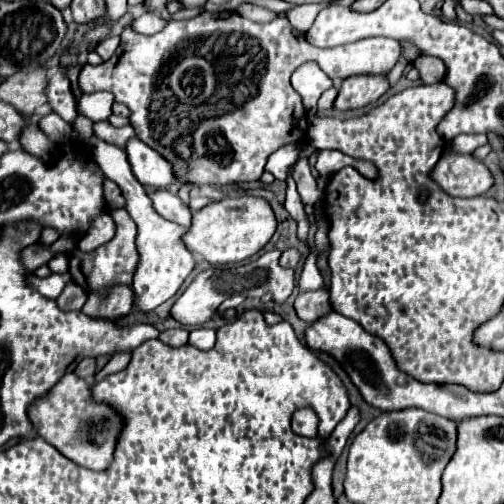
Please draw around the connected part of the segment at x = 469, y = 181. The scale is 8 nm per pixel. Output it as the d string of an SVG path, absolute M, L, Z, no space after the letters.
M459 154L443 156L429 176L449 196L479 196L493 184L493 178L483 162L475 160L473 156Z

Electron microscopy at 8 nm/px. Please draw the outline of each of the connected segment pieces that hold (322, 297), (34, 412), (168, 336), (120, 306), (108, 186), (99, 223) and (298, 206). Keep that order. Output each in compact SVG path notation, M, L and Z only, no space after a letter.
M323 288L323 290L313 290L313 292L299 294L297 300L295 300L295 310L297 310L297 316L301 320L305 320L307 324L317 322L319 318L323 318L325 314L331 312L329 292Z
M65 374L45 396L37 398L29 408L29 420L37 426L37 434L53 444L63 456L91 470L105 470L111 464L115 438L121 430L121 418L109 406L91 404L89 384L77 374Z
M177 328L177 330L165 330L161 332L159 340L161 342L167 342L169 346L179 346L179 344L185 344L189 338L189 332L183 330L183 328Z
M113 286L107 292L93 292L85 306L81 308L83 314L89 314L93 318L111 318L117 320L119 316L125 316L131 312L133 304L133 292L127 286Z
M107 178L103 182L103 195L105 196L106 202L111 205L113 209L125 207L126 200L120 188L116 183Z
M103 214L103 218L95 218L95 222L91 222L91 230L87 230L87 234L79 242L79 250L93 252L99 246L107 244L113 236L115 236L113 220L109 214Z
M291 166L291 170L289 170L289 176L286 180L287 189L284 207L290 216L294 220L297 220L297 224L299 224L297 234L299 234L299 238L303 238L303 240L305 240L305 238L307 238L307 232L309 232L309 218L307 218L307 212L305 212L304 204L297 192L292 172L293 166Z

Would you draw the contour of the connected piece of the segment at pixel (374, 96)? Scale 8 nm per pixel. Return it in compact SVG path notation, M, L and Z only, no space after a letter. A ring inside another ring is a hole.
M351 76L343 80L339 96L335 100L337 110L355 110L365 104L373 104L387 92L389 84L385 76Z

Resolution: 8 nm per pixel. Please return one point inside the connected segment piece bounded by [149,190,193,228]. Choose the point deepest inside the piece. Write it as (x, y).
(170, 206)

